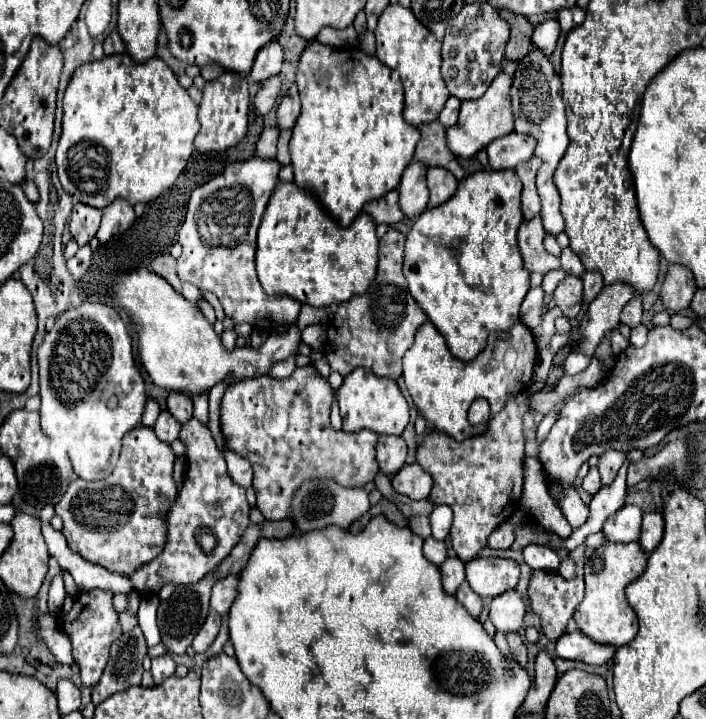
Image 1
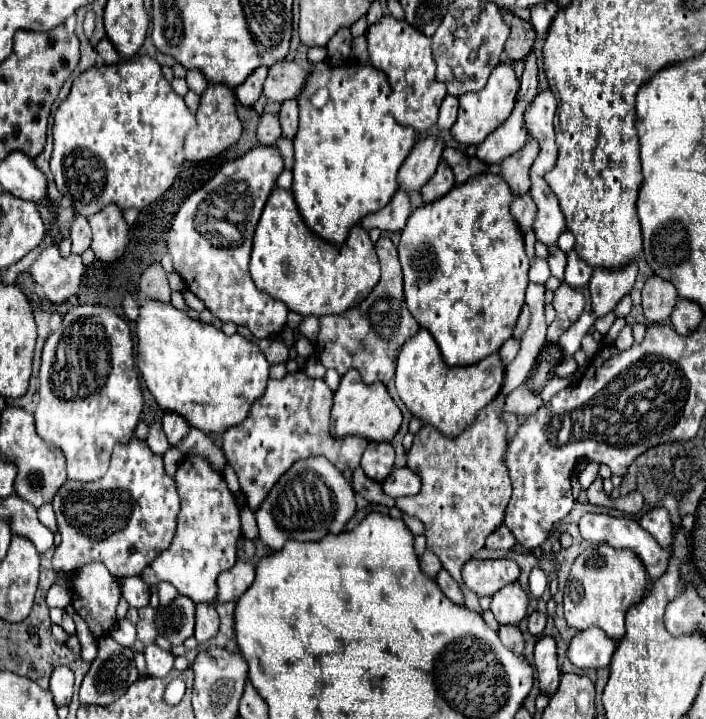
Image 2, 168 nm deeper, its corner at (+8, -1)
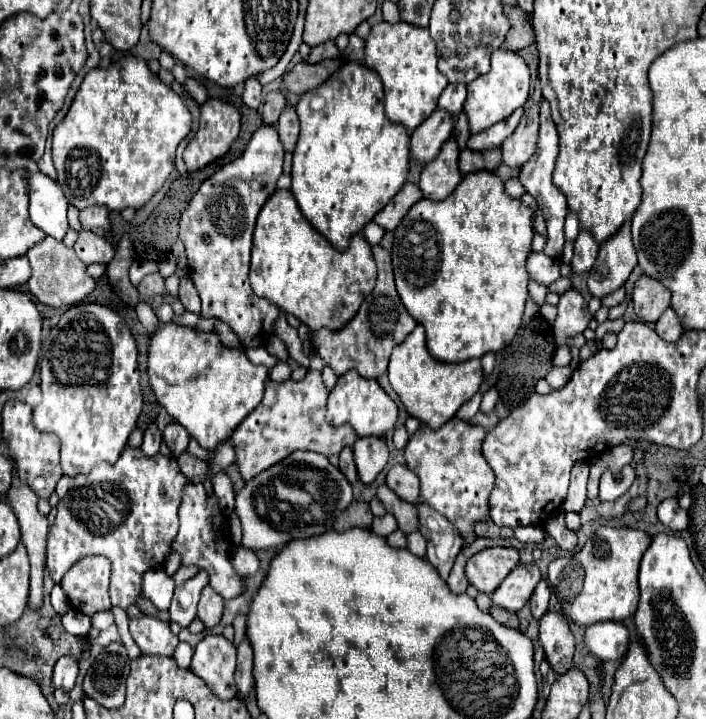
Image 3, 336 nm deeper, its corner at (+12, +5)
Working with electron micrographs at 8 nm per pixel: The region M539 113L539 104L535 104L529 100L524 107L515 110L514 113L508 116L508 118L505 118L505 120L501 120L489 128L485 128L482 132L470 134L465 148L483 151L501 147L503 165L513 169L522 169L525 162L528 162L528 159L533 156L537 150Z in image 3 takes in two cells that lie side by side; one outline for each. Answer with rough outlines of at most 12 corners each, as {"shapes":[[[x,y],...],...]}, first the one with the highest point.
{"shapes":[[[529,100],[501,144],[503,165],[522,169],[537,150],[540,106]],[[524,108],[482,132],[470,134],[465,148],[501,147],[519,126]]]}

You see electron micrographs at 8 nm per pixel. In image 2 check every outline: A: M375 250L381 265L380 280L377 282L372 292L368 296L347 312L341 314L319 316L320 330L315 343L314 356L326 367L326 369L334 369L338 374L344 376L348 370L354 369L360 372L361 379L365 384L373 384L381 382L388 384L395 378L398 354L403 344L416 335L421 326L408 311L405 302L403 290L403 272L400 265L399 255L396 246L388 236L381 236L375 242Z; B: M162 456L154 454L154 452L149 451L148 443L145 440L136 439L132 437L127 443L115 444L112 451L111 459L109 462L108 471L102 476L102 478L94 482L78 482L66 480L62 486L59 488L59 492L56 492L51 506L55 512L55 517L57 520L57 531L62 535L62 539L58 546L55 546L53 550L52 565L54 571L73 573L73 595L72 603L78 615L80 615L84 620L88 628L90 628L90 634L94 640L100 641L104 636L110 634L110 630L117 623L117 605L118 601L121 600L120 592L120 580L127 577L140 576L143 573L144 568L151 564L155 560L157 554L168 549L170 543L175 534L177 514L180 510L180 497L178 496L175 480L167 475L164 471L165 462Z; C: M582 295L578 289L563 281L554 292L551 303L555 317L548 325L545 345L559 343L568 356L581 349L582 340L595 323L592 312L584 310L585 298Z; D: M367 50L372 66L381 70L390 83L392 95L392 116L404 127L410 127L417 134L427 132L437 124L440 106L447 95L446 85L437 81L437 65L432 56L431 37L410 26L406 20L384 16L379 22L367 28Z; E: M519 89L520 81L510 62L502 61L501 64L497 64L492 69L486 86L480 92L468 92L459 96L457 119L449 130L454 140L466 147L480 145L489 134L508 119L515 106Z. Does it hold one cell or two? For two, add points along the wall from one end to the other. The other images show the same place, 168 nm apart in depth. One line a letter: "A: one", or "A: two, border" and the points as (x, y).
A: one
B: two, border (73, 573), (85, 564), (98, 561), (119, 580)
C: two, border (583, 309), (559, 336), (559, 342)
D: one
E: one

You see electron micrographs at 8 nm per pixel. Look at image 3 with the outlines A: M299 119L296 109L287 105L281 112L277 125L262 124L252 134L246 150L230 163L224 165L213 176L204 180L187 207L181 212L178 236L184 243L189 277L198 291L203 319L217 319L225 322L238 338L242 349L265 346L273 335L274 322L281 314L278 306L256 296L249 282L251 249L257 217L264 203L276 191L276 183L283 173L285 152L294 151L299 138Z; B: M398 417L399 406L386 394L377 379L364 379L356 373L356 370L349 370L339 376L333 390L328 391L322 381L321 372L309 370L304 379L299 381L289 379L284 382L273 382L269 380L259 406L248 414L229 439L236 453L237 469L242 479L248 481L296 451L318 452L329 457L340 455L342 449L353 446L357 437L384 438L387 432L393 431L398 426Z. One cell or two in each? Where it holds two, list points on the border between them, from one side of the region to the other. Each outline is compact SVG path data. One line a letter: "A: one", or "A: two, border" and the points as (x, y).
A: two, border (277, 125), (276, 130), (279, 141), (285, 151)
B: two, border (329, 391), (324, 407), (324, 416), (331, 424), (348, 424), (357, 436)

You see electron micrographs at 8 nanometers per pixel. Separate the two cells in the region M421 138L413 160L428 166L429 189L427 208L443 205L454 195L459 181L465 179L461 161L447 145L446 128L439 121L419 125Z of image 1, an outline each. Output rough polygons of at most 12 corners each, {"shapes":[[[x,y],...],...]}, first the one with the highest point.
{"shapes":[[[439,121],[419,125],[413,160],[465,179]],[[428,168],[427,208],[446,203],[459,185],[451,171]]]}

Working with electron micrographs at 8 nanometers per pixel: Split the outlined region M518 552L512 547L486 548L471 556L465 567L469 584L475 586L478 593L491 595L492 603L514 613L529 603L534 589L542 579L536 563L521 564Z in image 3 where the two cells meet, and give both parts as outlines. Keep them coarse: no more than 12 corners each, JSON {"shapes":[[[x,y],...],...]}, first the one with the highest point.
{"shapes":[[[512,547],[486,548],[465,567],[469,584],[491,595],[520,563]],[[536,563],[518,564],[491,594],[517,613],[542,579]]]}

